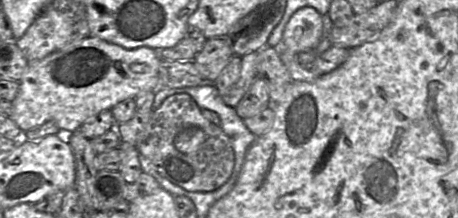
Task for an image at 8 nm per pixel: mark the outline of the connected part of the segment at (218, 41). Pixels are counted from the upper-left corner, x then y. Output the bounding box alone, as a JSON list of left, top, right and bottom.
[194,37,233,81]

